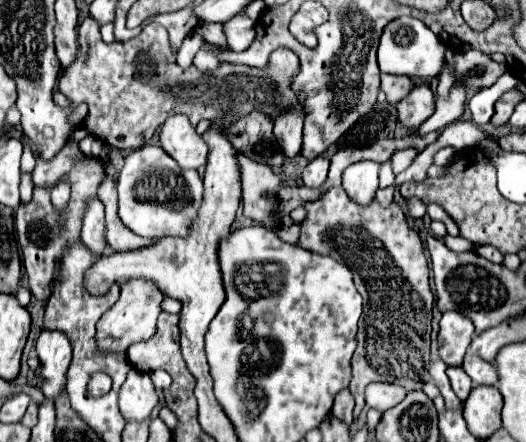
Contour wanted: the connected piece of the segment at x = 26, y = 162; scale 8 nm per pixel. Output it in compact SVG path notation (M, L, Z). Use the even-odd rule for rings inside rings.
M25 139L23 143L23 153L21 157L21 173L31 173L36 166L31 143Z

